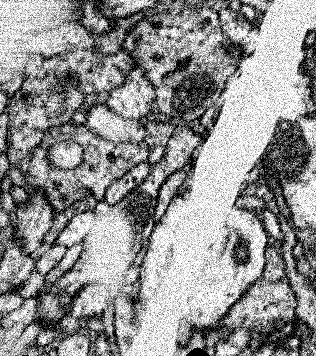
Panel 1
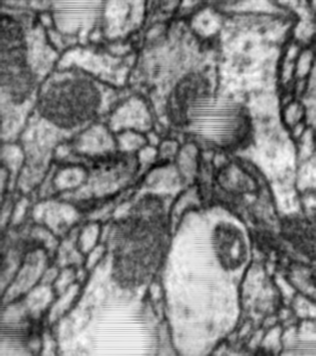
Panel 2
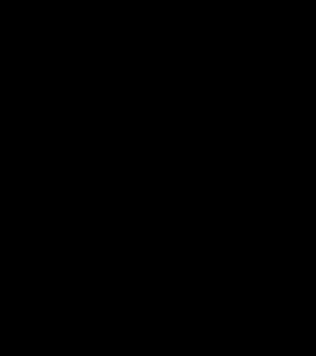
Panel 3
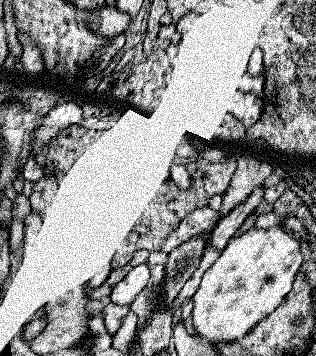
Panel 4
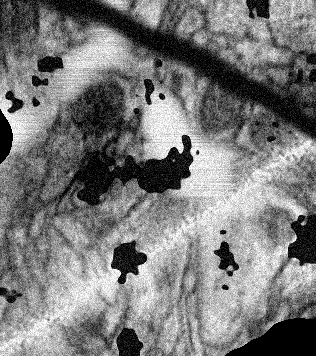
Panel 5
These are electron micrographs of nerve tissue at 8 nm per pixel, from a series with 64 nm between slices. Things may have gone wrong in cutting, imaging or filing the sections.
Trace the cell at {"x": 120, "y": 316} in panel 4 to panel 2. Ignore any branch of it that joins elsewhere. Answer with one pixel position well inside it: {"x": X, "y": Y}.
{"x": 67, "y": 277}

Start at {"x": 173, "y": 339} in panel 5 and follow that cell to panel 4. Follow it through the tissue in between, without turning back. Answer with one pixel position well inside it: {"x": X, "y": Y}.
{"x": 158, "y": 335}

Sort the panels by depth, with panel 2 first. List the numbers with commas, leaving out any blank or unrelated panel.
2, 5, 1, 4

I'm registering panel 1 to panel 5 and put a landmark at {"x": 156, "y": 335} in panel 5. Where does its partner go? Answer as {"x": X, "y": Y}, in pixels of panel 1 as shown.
{"x": 75, "y": 305}

